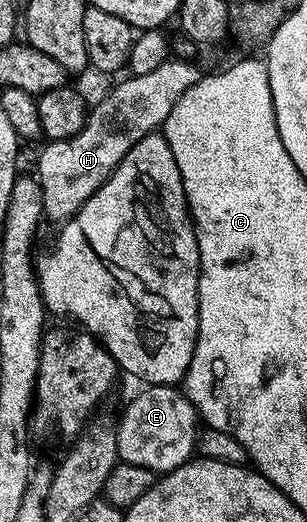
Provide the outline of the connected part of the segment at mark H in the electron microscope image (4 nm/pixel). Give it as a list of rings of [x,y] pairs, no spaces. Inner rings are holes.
[[[168,60],[156,68],[153,72],[148,72],[148,76],[126,76],[126,79],[99,104],[91,109],[88,114],[86,127],[72,138],[65,138],[60,142],[47,141],[46,147],[42,150],[42,155],[38,158],[38,175],[36,181],[42,190],[42,208],[47,219],[50,218],[57,224],[65,224],[71,218],[76,217],[82,210],[86,202],[90,201],[100,187],[114,175],[114,169],[128,156],[128,152],[134,146],[139,145],[142,139],[149,134],[161,131],[165,127],[168,116],[172,108],[192,88],[199,80],[200,73],[190,60]]]

